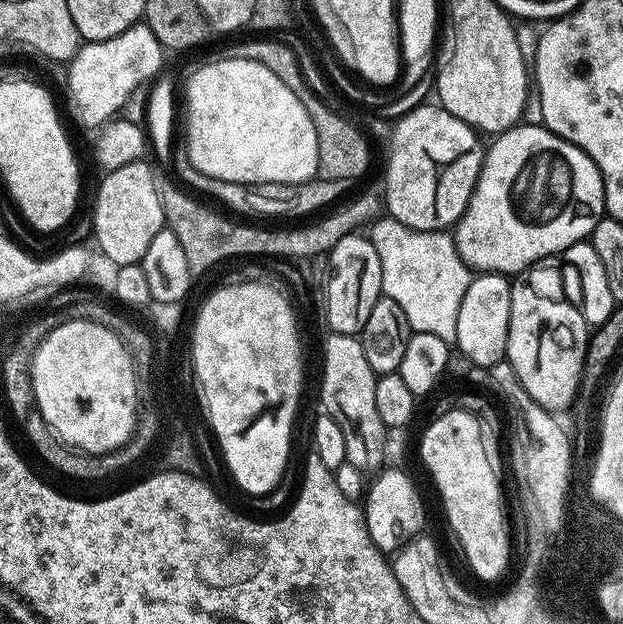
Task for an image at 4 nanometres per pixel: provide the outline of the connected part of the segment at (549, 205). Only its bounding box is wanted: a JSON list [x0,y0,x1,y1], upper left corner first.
[452,121,606,277]

